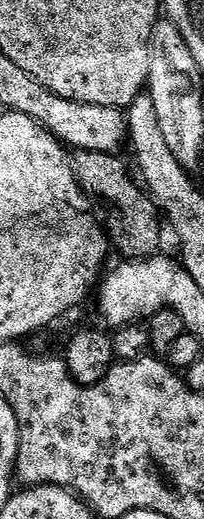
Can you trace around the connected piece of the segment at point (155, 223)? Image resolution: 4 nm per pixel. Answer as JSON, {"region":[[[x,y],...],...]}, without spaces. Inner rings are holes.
{"region":[[[76,150],[71,159],[71,168],[78,187],[85,195],[94,194],[110,204],[105,229],[111,247],[120,252],[123,259],[136,261],[157,255],[162,244],[162,216],[160,210],[146,190],[130,178],[127,166],[119,155],[107,152]]]}

